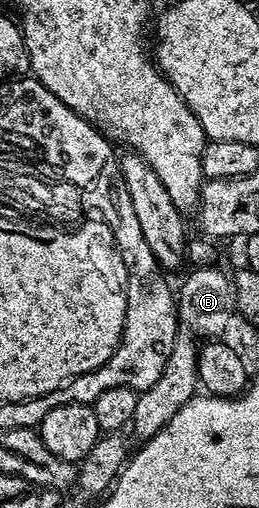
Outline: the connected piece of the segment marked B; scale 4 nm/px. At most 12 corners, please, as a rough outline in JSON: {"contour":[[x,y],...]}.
{"contour":[[194,267],[176,293],[177,341],[131,432],[153,437],[199,392],[200,338],[235,316],[234,281]]}

